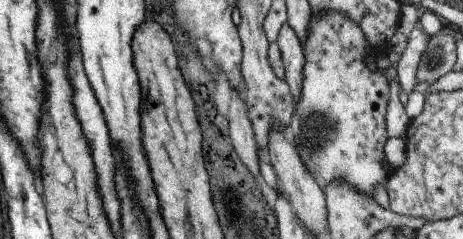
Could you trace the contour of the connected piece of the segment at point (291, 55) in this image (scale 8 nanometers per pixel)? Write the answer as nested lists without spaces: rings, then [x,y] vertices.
[[[284,23],[277,39],[285,69],[285,81],[290,87],[294,104],[300,99],[302,89],[302,67],[304,67],[304,52],[300,39],[296,37],[294,29]]]

